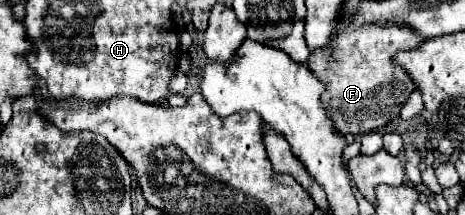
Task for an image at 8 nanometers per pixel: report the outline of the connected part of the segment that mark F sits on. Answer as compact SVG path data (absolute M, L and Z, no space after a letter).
M343 22L343 30L333 38L333 50L335 52L313 52L307 60L313 74L325 84L325 92L321 96L321 102L325 106L327 116L333 120L337 132L341 134L367 134L373 130L385 128L395 116L399 116L405 100L411 96L411 92L417 88L411 76L395 62L397 50L409 50L417 48L425 42L425 38L415 32L413 28L405 24L351 24Z

